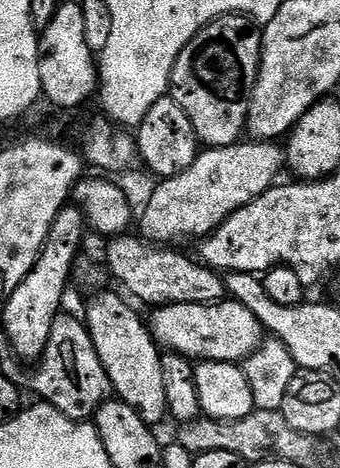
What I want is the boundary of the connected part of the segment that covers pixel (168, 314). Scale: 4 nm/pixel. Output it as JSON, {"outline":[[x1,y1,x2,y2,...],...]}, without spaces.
{"outline":[[230,297,220,303,205,305,165,305,154,308,150,314,151,337,160,348,175,351,192,361,242,364,265,339,263,326,257,317,253,317,245,305]]}

